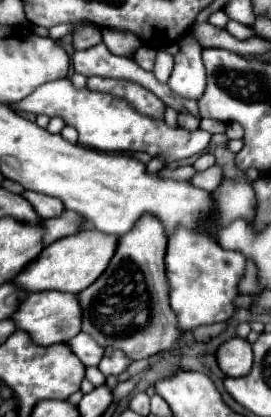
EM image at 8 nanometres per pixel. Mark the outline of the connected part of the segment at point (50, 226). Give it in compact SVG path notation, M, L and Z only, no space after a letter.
M65 210L60 217L43 219L41 222L44 225L43 244L46 247L54 243L56 239L75 234L85 219L78 217L74 211Z

